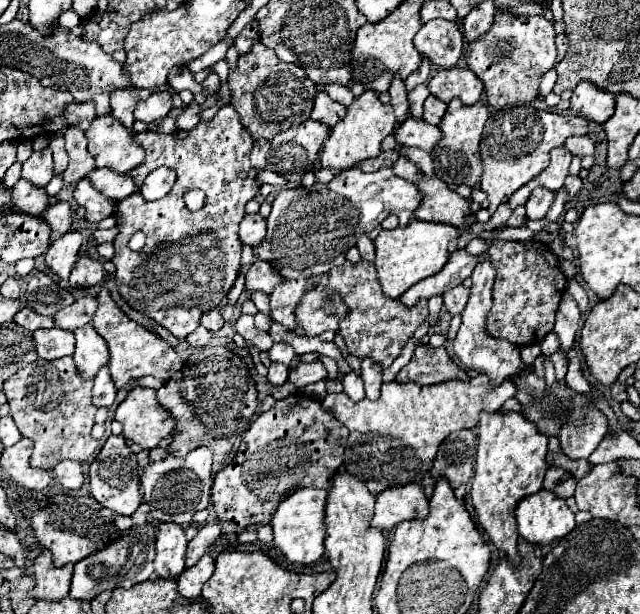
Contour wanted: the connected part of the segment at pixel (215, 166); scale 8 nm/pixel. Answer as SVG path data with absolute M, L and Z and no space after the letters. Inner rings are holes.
M232 105L222 107L212 121L198 123L192 131L180 131L180 129L174 133L162 133L160 129L144 131L144 133L134 133L134 141L138 145L142 145L146 151L146 159L138 167L128 171L128 175L134 179L136 187L140 187L144 183L144 179L162 165L174 169L178 177L176 177L174 187L170 189L170 193L158 201L146 201L140 191L134 191L132 195L118 201L114 213L118 219L120 233L114 239L116 255L112 257L112 261L116 265L116 285L118 285L120 295L132 307L136 301L138 311L142 311L144 315L148 315L150 319L154 319L156 323L166 327L174 337L184 339L198 327L204 311L218 307L226 299L230 287L234 285L238 269L242 267L240 265L242 247L240 247L240 239L238 239L238 223L246 215L244 205L260 189L260 185L256 181L258 171L254 171L250 167L250 149L254 143L250 139L250 133L240 125L238 113ZM242 171L248 171L250 177L240 179L238 175ZM188 189L202 189L206 193L206 203L196 213L190 213L186 209L186 205L182 203L182 193L186 193ZM136 231L146 233L146 243L140 251L132 251L128 247L128 241Z

